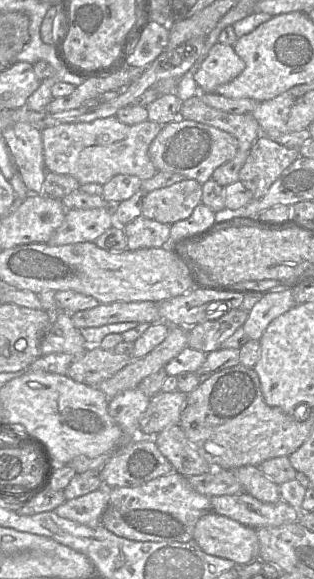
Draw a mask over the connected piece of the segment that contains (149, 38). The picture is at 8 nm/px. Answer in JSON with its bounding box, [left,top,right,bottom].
[127,21,169,68]

